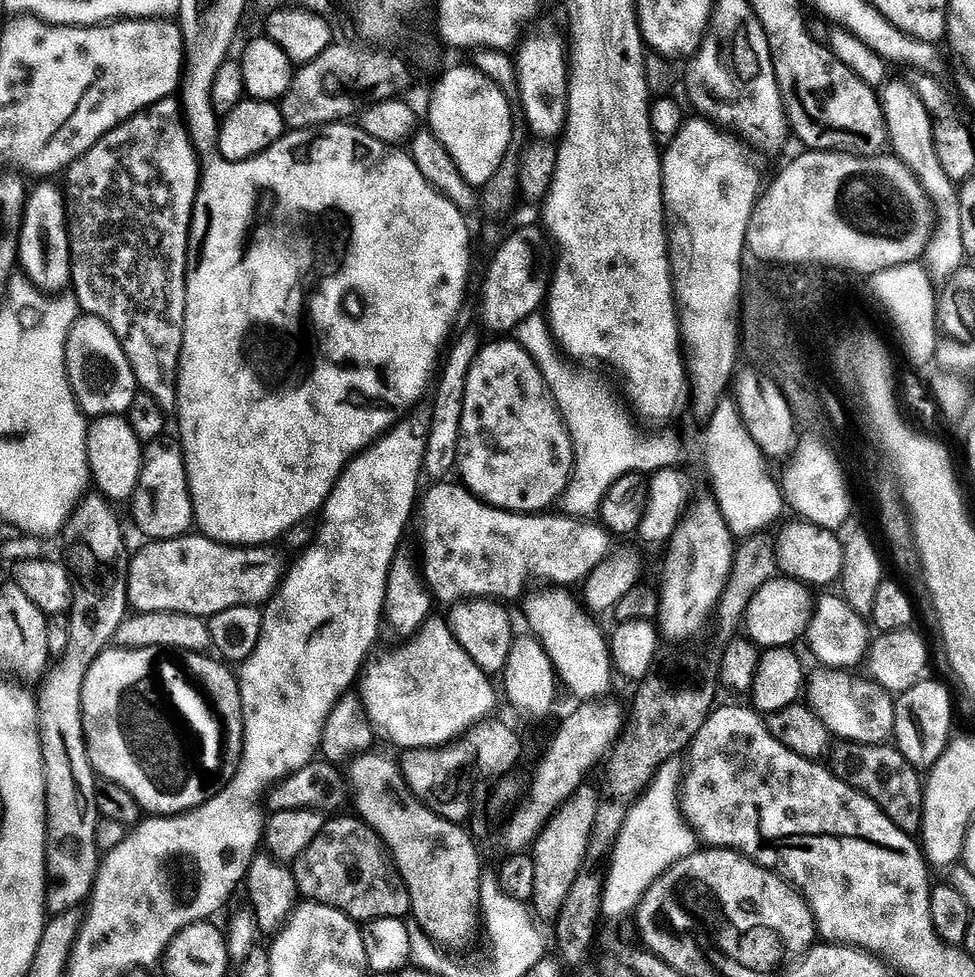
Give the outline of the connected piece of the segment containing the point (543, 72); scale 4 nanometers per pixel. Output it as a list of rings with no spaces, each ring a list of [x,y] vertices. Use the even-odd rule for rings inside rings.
[[[548,36],[527,40],[519,49],[516,76],[520,79],[520,104],[524,107],[524,120],[537,140],[556,142],[564,135],[568,121],[568,70],[566,48]],[[524,48],[524,49],[523,49]],[[521,51],[521,52],[520,52]]]

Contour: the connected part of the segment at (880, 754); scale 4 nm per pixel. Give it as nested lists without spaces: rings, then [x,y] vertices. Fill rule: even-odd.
[[[844,742],[836,752],[834,771],[850,787],[858,790],[870,802],[874,802],[898,826],[898,830],[909,834],[921,831],[923,822],[925,781],[916,773],[916,768],[891,743],[854,744]]]

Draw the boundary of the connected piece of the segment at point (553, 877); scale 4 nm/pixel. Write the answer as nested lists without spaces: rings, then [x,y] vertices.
[[[585,786],[575,796],[571,796],[552,815],[551,820],[539,829],[537,836],[540,837],[537,838],[536,845],[530,849],[534,862],[534,894],[530,901],[530,908],[537,921],[555,922],[560,917],[560,911],[574,886],[574,878],[578,878],[578,870],[582,870],[590,838],[594,834],[592,794],[593,789]]]

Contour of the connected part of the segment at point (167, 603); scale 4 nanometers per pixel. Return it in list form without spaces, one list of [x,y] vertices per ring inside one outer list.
[[[189,534],[179,536],[173,540],[153,540],[145,543],[145,548],[140,553],[131,557],[128,566],[128,603],[136,612],[177,612],[178,614],[190,614],[201,618],[209,618],[221,614],[230,607],[250,607],[252,605],[264,606],[276,594],[277,588],[282,581],[282,569],[280,570],[280,556],[272,546],[233,546],[230,544],[219,544],[217,540],[203,534]]]

